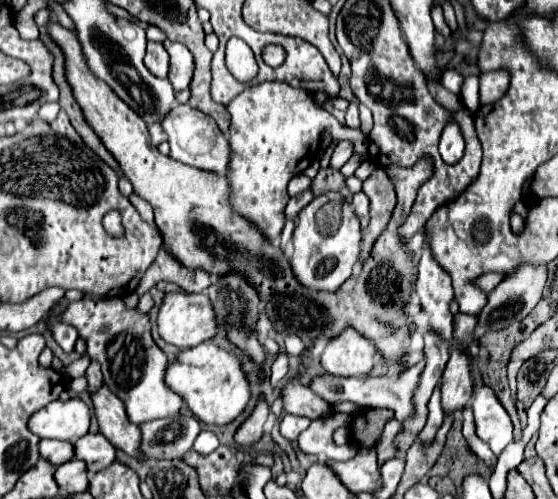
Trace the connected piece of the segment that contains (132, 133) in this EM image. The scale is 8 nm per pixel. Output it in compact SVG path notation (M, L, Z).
M55 20L47 22L47 32L65 54L65 78L85 116L85 122L119 162L125 178L131 180L135 194L153 206L155 224L163 234L165 246L169 252L173 252L173 256L177 256L177 260L181 260L181 264L187 268L203 268L213 274L227 272L229 268L241 268L241 272L249 272L249 278L257 282L261 300L265 300L265 312L273 326L277 330L287 330L289 334L301 336L305 346L317 338L331 340L337 336L337 332L341 332L341 328L353 326L363 336L373 338L377 350L385 358L393 360L405 354L401 342L407 338L411 328L407 322L397 320L397 316L401 314L401 306L411 292L413 264L409 254L401 250L397 226L403 224L407 208L411 208L415 200L417 188L433 176L433 160L429 156L419 158L411 168L387 168L397 192L399 214L391 218L385 232L377 238L373 246L375 250L363 264L359 276L351 276L335 292L313 292L293 280L293 272L285 254L279 248L273 248L247 220L241 220L241 216L231 210L229 182L225 176L181 164L153 148L145 122L127 104L123 104L123 100L117 100L105 82L97 80L89 68L85 68L85 58L81 56L81 44L77 36Z

